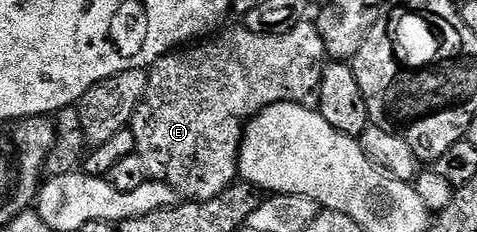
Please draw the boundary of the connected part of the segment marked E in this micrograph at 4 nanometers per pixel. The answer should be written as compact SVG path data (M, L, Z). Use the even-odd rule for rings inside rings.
M305 18L287 30L263 31L251 32L248 28L221 31L203 42L169 51L147 69L146 94L132 116L130 127L136 143L135 155L142 158L151 179L170 185L177 194L192 202L218 198L218 194L237 183L240 144L248 121L271 104L308 104L317 99L326 53L315 23Z

